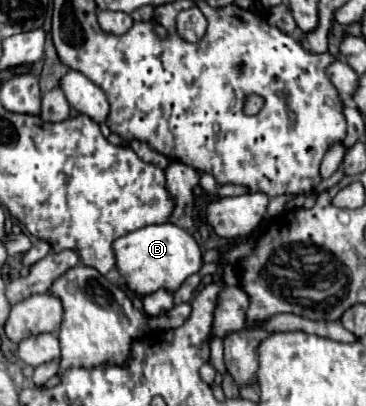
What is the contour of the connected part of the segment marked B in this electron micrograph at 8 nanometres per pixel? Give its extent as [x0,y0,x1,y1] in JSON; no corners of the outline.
[114,222,202,296]

